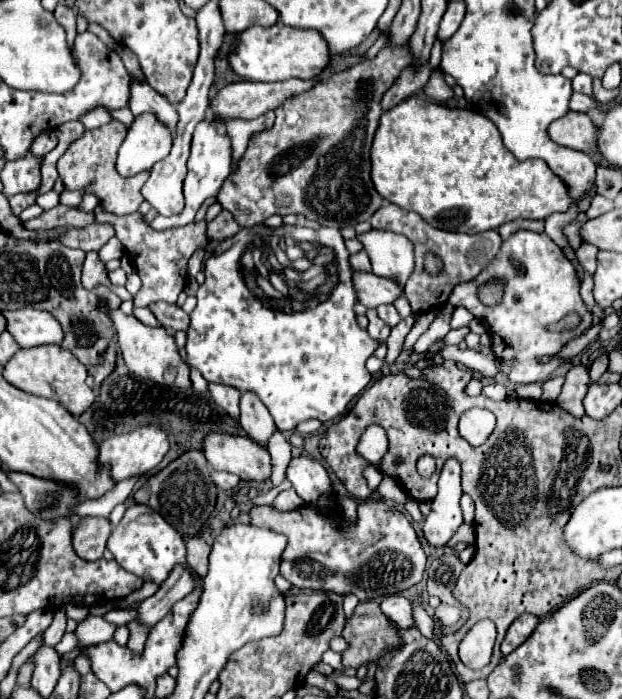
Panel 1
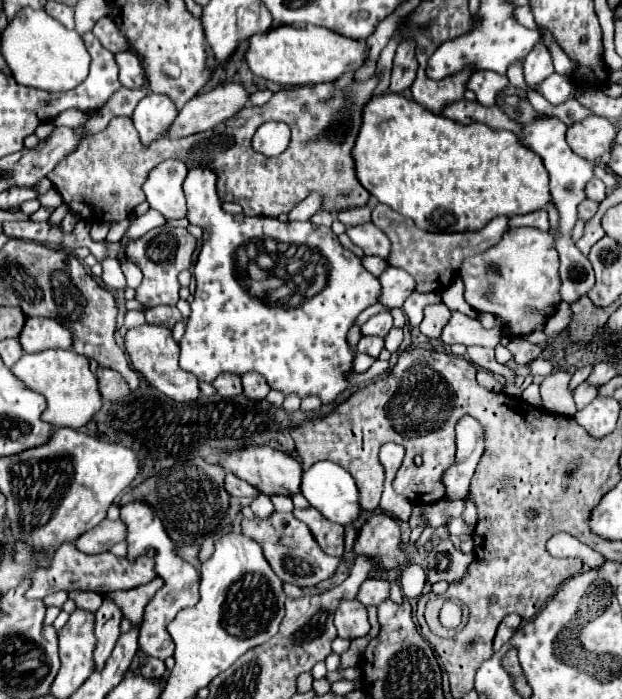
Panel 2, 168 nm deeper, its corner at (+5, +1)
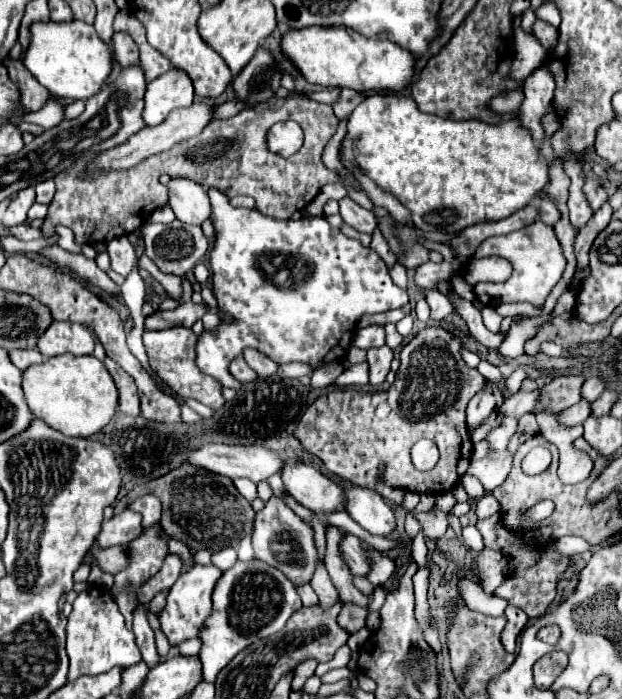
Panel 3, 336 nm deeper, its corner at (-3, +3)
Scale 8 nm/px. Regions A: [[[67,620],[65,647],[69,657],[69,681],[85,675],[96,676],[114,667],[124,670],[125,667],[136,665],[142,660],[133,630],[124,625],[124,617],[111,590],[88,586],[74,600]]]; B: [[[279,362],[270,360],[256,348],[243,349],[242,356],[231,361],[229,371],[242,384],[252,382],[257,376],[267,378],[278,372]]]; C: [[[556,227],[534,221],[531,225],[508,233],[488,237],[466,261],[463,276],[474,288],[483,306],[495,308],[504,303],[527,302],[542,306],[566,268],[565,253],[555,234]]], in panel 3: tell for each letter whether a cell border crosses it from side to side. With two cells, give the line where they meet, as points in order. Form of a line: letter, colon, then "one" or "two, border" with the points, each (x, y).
A: one
B: two, border (243, 355), (245, 362), (257, 375)
C: two, border (472, 257), (499, 256), (511, 266), (511, 273), (505, 280), (479, 281), (474, 287)

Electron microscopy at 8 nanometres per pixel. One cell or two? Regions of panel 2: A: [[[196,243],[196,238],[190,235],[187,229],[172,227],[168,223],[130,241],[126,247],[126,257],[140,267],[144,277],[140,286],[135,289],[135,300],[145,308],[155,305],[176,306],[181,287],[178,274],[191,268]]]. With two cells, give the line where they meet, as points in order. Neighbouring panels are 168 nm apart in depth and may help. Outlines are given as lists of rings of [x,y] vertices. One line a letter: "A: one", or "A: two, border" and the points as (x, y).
A: one

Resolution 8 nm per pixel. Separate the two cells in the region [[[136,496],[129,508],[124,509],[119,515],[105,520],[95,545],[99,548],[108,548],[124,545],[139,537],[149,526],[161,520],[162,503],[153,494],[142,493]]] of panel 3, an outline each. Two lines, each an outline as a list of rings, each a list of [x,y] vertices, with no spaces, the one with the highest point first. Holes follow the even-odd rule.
[[[142,493],[136,496],[133,503],[129,503],[129,509],[142,515],[142,527],[148,529],[149,526],[157,524],[161,520],[162,503],[153,494]]]
[[[127,508],[119,515],[114,515],[112,519],[105,520],[96,537],[96,547],[104,549],[116,545],[126,546],[145,531],[142,519],[140,513]]]

